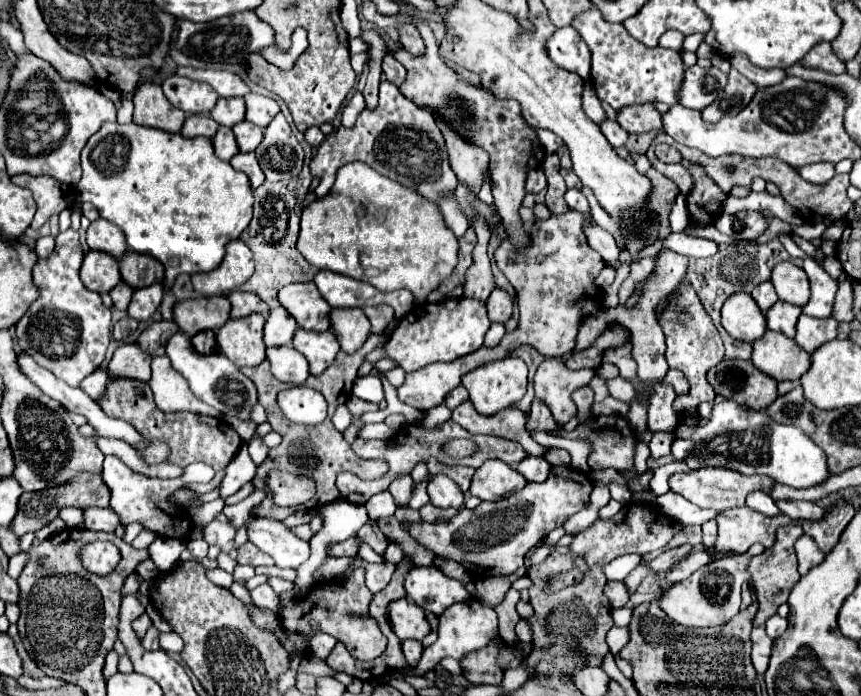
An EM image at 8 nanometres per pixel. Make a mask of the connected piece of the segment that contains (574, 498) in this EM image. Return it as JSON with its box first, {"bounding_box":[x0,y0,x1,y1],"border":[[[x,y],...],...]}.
{"bounding_box":[411,467,591,577],"border":[[[553,467],[543,483],[527,483],[519,493],[499,501],[483,501],[475,509],[459,509],[447,523],[413,523],[411,537],[435,555],[459,561],[475,577],[509,575],[523,565],[525,553],[571,515],[589,505],[591,479],[571,467]]]}

